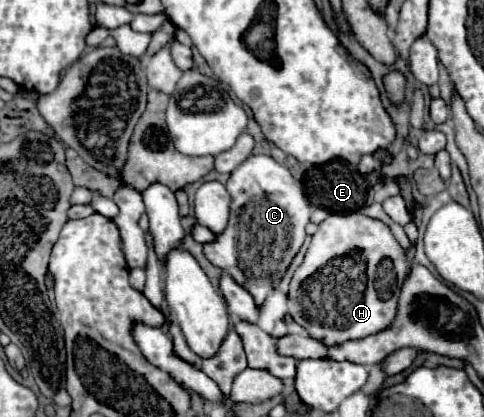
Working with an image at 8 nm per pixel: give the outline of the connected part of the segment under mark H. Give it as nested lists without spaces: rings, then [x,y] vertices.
[[[361,211],[351,215],[329,215],[323,223],[319,223],[305,261],[291,279],[287,301],[289,313],[301,327],[305,327],[305,331],[313,339],[321,341],[327,347],[337,347],[353,339],[365,339],[393,325],[399,305],[399,293],[405,279],[407,255],[383,221],[371,219]]]

